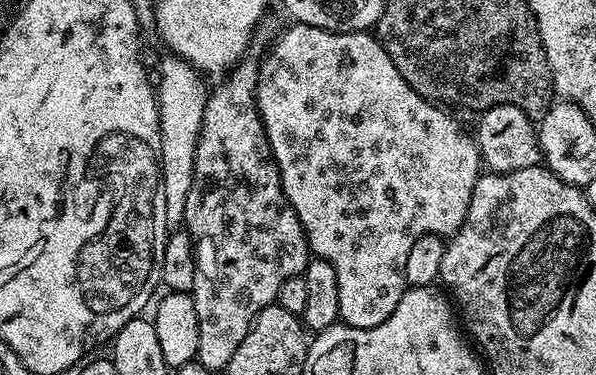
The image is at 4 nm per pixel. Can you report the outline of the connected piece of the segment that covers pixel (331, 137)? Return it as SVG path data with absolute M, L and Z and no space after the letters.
M292 24L292 27L273 44L268 59L264 63L262 61L259 63L256 107L264 122L264 131L270 140L272 155L280 169L284 194L304 226L308 249L315 257L325 258L331 263L334 274L338 276L339 321L345 326L354 328L374 328L382 324L382 320L386 320L386 316L390 316L390 312L398 308L398 300L402 293L402 264L410 248L414 248L414 240L418 240L423 234L451 236L458 232L458 228L466 220L472 189L482 173L480 149L476 147L475 137L469 131L467 134L447 114L449 113L447 109L414 92L414 88L410 88L402 72L398 72L394 60L390 60L386 48L382 48L380 41L368 32L342 34L334 30L323 30L317 26Z

